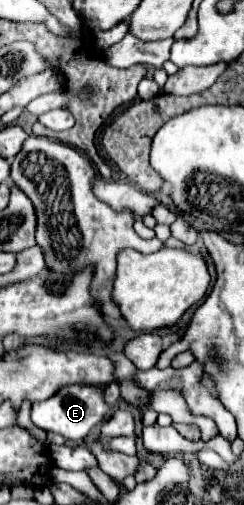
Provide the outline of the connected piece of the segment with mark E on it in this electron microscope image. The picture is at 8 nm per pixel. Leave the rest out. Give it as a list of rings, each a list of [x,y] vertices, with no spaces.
[[[84,384],[62,386],[48,400],[34,402],[34,406],[32,406],[32,422],[46,432],[62,434],[66,440],[86,438],[88,432],[96,424],[104,422],[106,414],[108,414],[108,404],[102,400],[102,388],[92,388],[92,386],[84,386]]]

